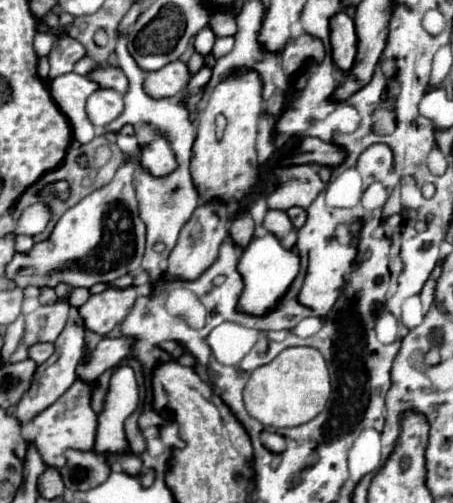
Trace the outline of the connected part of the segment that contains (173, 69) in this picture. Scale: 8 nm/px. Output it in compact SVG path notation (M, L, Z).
M172 61L166 67L162 67L160 71L148 73L144 89L148 95L158 97L158 99L160 97L174 97L188 87L190 77L192 77L190 69L184 61Z

